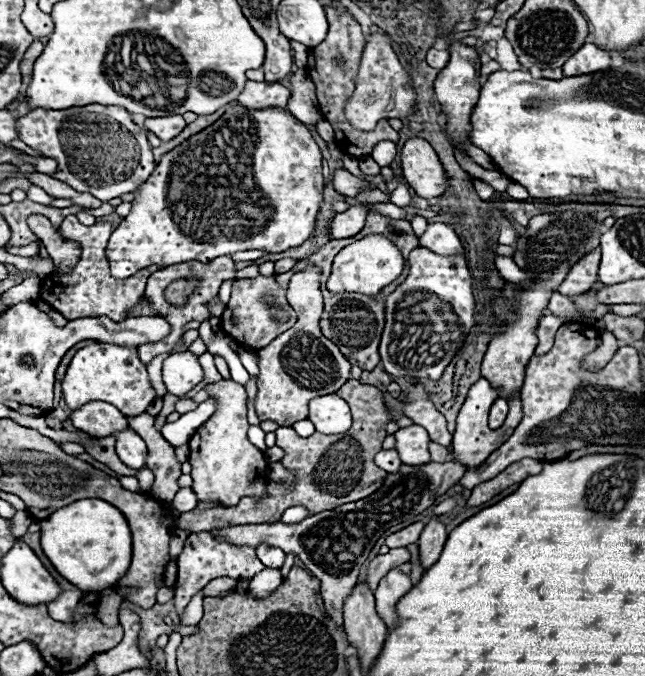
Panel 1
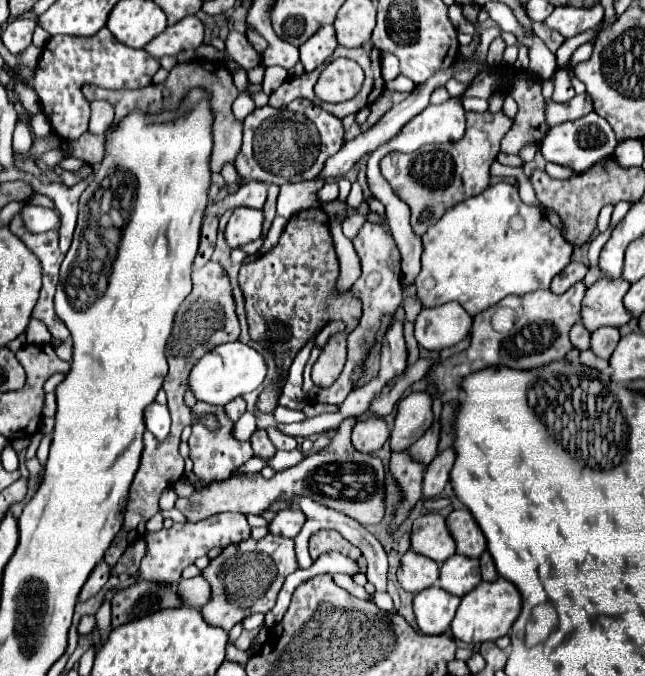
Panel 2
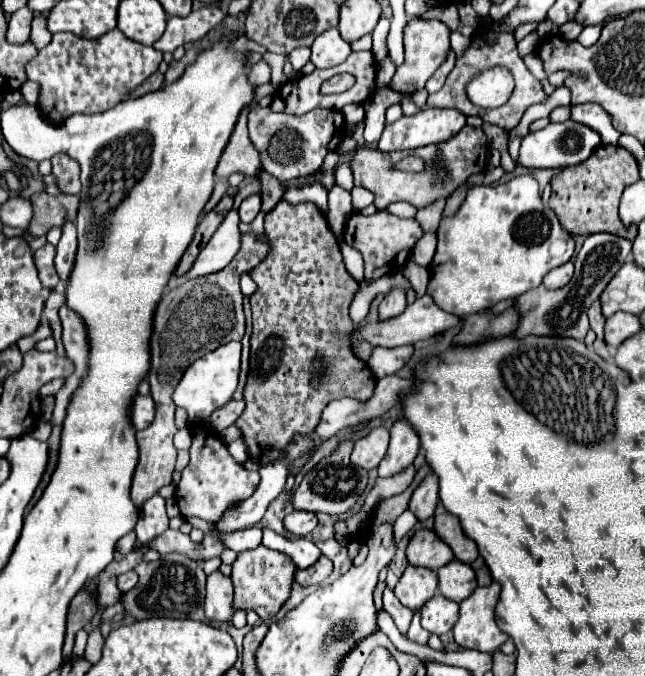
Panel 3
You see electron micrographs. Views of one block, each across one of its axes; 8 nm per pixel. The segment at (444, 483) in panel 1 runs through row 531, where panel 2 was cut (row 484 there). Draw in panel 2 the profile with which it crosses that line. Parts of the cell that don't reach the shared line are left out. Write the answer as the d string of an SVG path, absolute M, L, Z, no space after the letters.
M348 418L340 424L336 430L336 436L332 442L322 448L316 454L306 456L300 464L276 472L274 478L266 480L260 474L242 474L232 476L224 482L210 484L204 490L196 490L188 498L178 498L176 508L188 518L188 522L200 522L212 514L220 512L242 512L242 514L262 514L274 500L294 500L296 494L310 496L318 500L320 504L340 510L346 516L358 520L362 526L380 524L384 520L384 508L386 508L386 470L378 456L374 454L362 454L352 448L350 432L356 424L356 418Z

